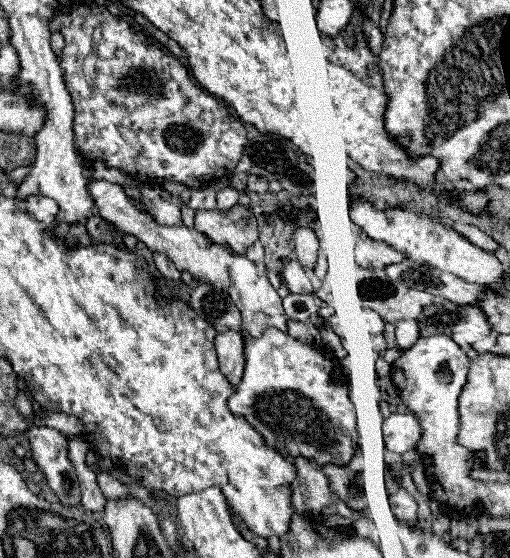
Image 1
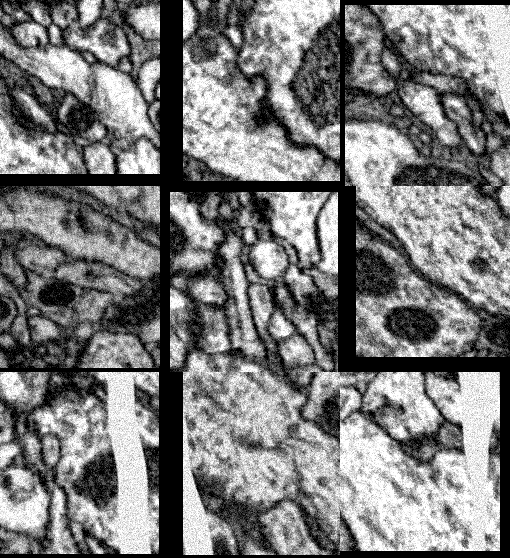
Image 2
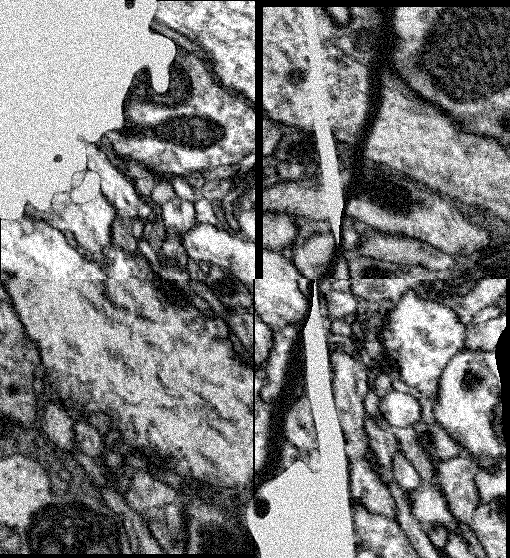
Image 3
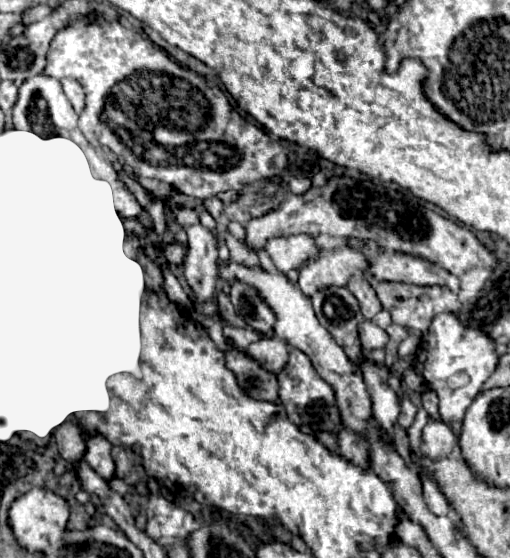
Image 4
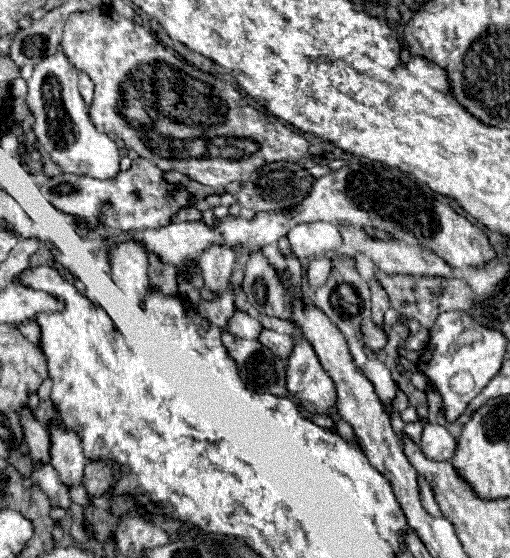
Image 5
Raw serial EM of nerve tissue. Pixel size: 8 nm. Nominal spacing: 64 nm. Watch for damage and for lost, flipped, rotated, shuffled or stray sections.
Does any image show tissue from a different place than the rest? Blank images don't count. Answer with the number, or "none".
none

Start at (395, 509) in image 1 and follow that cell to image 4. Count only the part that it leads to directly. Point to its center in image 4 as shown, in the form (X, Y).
(438, 504)

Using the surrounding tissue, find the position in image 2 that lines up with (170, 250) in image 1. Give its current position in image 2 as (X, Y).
(34, 68)

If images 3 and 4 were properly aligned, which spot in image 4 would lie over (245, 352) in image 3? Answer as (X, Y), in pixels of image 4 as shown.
(260, 380)

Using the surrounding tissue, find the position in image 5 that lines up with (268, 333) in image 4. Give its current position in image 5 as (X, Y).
(277, 325)

